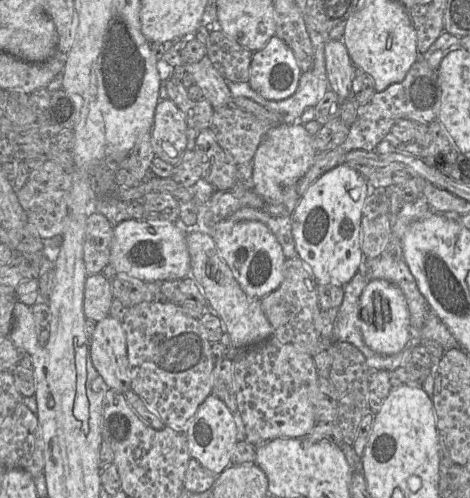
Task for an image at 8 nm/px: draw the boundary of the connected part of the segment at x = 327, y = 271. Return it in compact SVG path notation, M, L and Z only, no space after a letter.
M339 163L314 181L298 200L291 218L298 257L312 271L318 284L344 286L364 261L361 218L369 185L355 169Z

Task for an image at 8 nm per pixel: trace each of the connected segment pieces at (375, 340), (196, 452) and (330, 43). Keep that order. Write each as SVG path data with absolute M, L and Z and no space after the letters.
M374 279L367 282L359 300L359 328L365 344L374 352L394 355L410 341L410 316L405 297L392 283Z
M211 393L200 404L185 428L185 436L191 458L196 459L214 475L221 474L231 465L233 450L238 442L237 427L230 410L216 395Z
M327 40L325 44L325 63L330 89L341 100L352 98L354 64L343 41Z

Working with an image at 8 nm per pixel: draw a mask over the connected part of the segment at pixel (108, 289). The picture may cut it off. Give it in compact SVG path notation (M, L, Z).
M104 274L87 276L83 305L86 318L99 322L109 316L113 299L111 281Z

